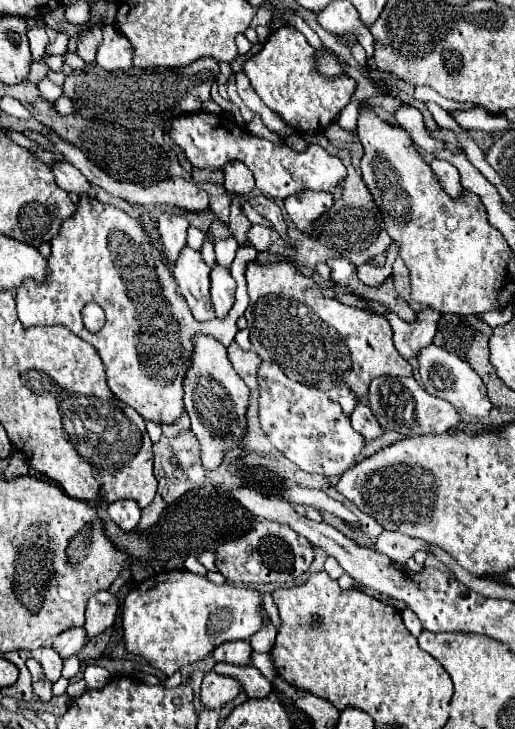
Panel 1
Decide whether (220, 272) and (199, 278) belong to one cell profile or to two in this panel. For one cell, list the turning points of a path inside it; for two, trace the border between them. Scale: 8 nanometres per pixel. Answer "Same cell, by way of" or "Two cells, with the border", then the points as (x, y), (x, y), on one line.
Two cells, with the border (212, 268), (212, 271), (210, 272), (210, 296), (212, 299), (212, 304), (214, 307), (216, 318)

